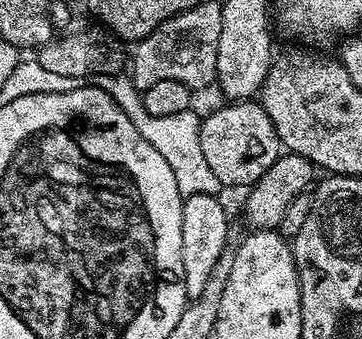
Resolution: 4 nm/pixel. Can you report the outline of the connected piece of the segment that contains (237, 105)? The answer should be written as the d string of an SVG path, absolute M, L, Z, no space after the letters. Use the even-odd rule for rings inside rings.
M230 101L225 105L227 107L218 107L202 119L200 149L223 188L246 189L264 177L266 170L277 161L283 146L261 102Z

